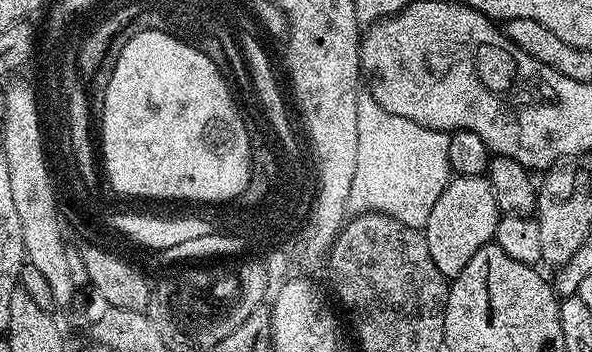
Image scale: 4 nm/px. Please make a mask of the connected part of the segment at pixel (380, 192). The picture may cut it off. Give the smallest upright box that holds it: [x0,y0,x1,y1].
[357,94,453,229]

